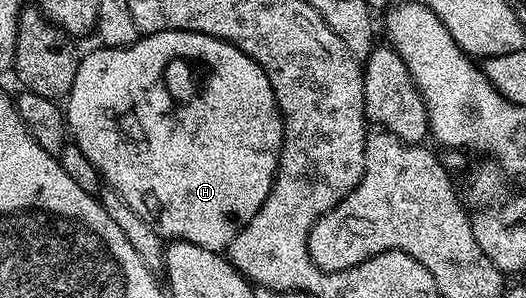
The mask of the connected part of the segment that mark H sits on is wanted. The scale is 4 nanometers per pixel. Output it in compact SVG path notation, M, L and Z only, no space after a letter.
M189 30L144 34L129 46L101 45L99 49L92 50L80 58L74 84L66 99L66 121L71 141L78 148L82 148L86 160L94 164L103 185L116 192L162 239L198 244L198 248L217 252L227 251L228 245L238 236L240 229L250 224L250 220L254 220L258 208L262 208L266 196L270 196L270 188L276 178L278 155L284 143L284 117L276 107L274 88L266 72L234 44L209 34Z

